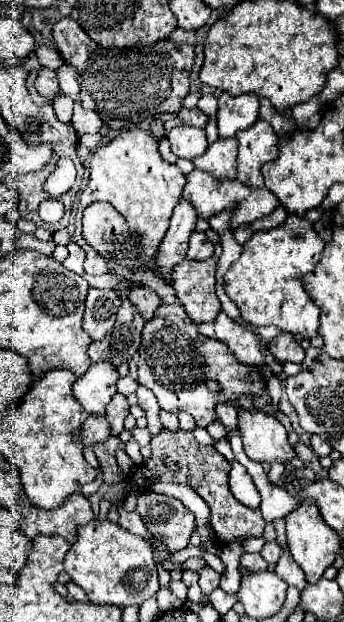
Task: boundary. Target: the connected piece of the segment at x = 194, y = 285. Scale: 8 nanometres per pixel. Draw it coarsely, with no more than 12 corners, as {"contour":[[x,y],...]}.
{"contour":[[184,259],[172,287],[194,323],[220,313],[216,259]]}

